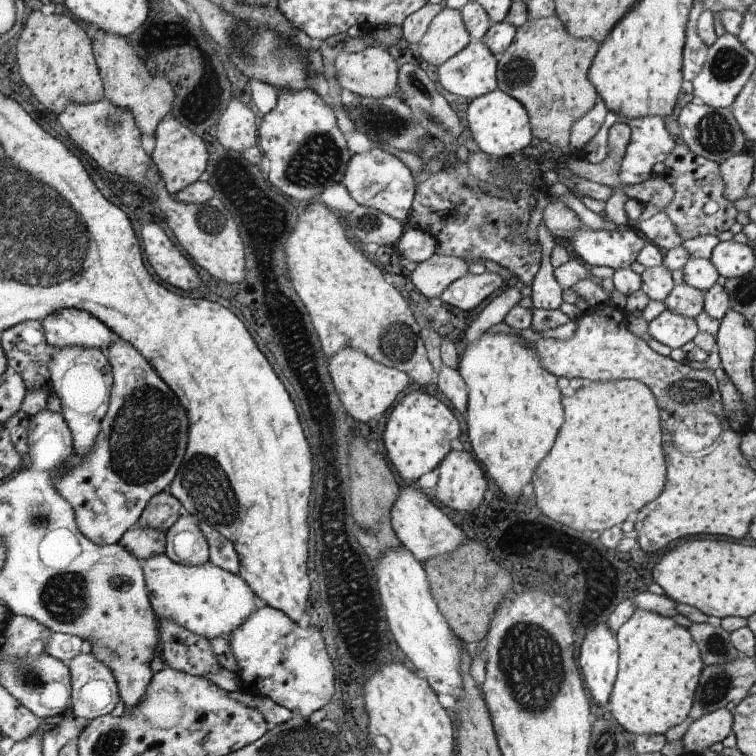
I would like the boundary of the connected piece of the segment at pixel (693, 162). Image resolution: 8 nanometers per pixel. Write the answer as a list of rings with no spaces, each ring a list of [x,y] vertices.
[[[676,144],[674,150],[664,161],[665,171],[663,179],[672,185],[674,196],[672,202],[663,210],[676,226],[676,232],[682,240],[696,238],[696,236],[719,236],[736,222],[738,210],[733,202],[724,196],[724,180],[720,176],[720,164],[712,162],[704,156],[694,154],[683,144]]]

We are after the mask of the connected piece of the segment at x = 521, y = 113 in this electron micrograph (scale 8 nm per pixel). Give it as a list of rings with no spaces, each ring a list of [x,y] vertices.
[[[496,89],[470,102],[464,123],[472,132],[479,150],[494,157],[510,157],[516,152],[525,152],[532,142],[530,115],[519,99],[512,98],[503,90]]]

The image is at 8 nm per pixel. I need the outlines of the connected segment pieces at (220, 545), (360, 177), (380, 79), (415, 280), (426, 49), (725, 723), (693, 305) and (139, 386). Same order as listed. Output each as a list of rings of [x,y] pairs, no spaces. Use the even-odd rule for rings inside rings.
[[[199,522],[198,528],[202,532],[202,536],[206,538],[209,546],[209,561],[216,563],[216,566],[227,570],[232,574],[241,574],[240,566],[242,565],[239,559],[239,553],[235,549],[235,543],[230,542],[228,538],[224,538],[219,530],[213,526]]]
[[[378,147],[370,150],[368,154],[362,152],[353,156],[341,184],[348,189],[350,196],[358,204],[386,213],[404,225],[411,216],[415,194],[418,192],[415,177],[402,160]]]
[[[378,44],[356,53],[340,51],[335,67],[341,88],[363,97],[384,98],[398,86],[398,64]]]
[[[434,253],[411,272],[410,280],[420,294],[430,298],[440,297],[452,282],[469,273],[468,265],[469,263],[460,257]]]
[[[444,6],[430,22],[419,42],[419,50],[423,60],[439,66],[469,44],[470,35],[464,28],[461,11]]]
[[[724,707],[710,714],[705,714],[695,721],[688,722],[689,727],[685,729],[683,739],[681,740],[685,752],[701,754],[702,750],[706,750],[706,748],[712,746],[712,744],[722,742],[722,740],[732,732],[733,720],[733,714],[728,708]]]
[[[683,282],[674,285],[674,290],[666,298],[665,305],[666,309],[674,314],[695,319],[704,310],[705,292]]]
[[[116,335],[106,355],[110,359],[111,369],[115,371],[115,385],[111,388],[111,402],[107,416],[103,418],[102,432],[87,457],[78,466],[64,470],[64,476],[58,480],[59,493],[75,510],[80,530],[84,530],[84,534],[88,534],[87,537],[98,546],[118,543],[127,530],[140,520],[151,498],[171,486],[182,468],[189,429],[186,410],[175,391],[139,350]]]

